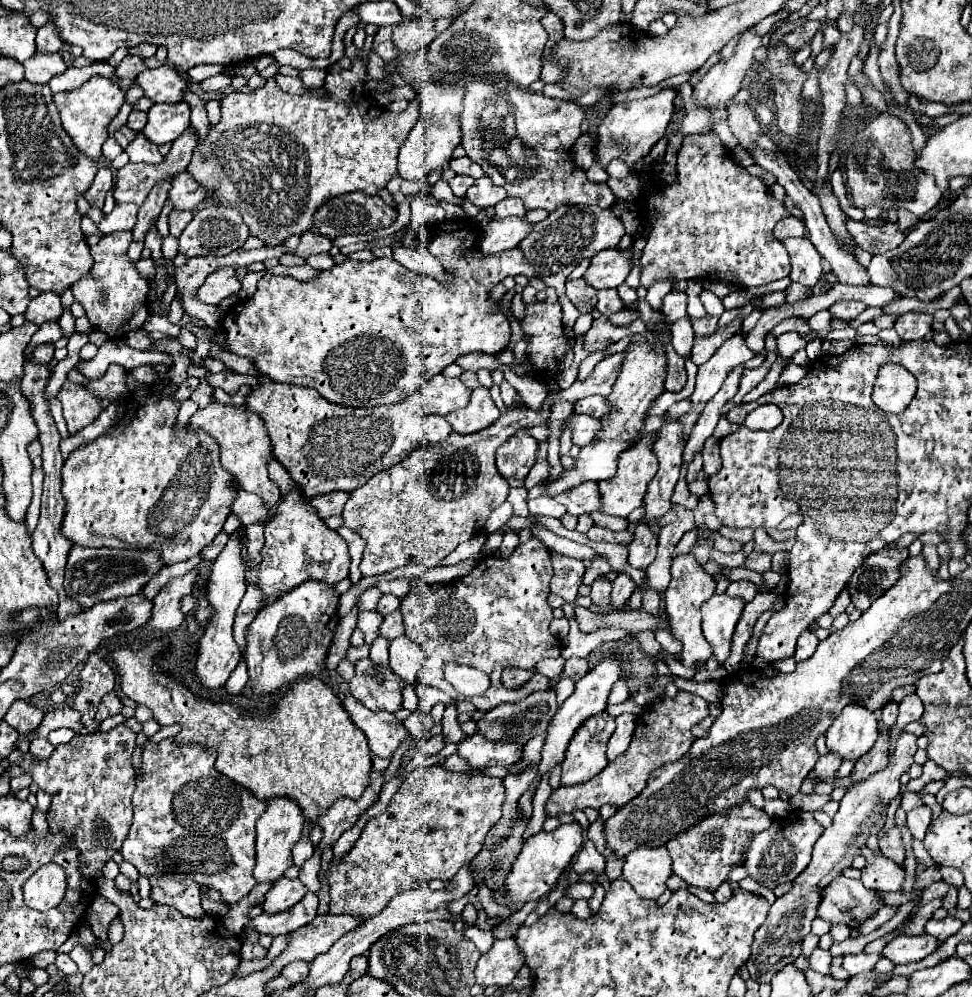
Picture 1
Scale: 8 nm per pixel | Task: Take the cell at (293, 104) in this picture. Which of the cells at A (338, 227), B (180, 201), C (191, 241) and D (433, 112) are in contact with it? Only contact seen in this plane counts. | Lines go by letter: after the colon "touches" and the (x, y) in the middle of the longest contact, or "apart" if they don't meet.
A: touches (337, 196)
B: touches (198, 183)
C: touches (237, 211)
D: touches (398, 154)

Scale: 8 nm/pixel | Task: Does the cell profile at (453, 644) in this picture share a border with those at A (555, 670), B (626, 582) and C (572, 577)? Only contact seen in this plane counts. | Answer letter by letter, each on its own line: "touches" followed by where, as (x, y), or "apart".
A: touches (541, 672)
B: apart
C: touches (552, 573)

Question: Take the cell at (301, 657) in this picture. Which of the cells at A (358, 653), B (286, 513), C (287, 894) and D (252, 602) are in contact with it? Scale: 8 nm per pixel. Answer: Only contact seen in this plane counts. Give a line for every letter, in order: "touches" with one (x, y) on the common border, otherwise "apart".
A: apart
B: touches (300, 584)
C: apart
D: touches (249, 624)

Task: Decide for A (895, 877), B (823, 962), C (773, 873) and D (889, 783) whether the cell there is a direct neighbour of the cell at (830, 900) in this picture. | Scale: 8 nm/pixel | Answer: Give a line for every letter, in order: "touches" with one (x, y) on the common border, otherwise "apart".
A: touches (865, 886)
B: apart
C: apart
D: touches (820, 893)

